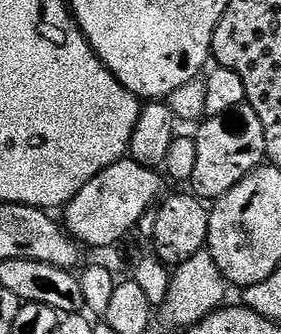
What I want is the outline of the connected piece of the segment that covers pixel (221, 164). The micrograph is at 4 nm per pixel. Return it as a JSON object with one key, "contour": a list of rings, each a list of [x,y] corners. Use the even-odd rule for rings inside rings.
{"contour":[[[246,103],[239,105],[220,117],[207,117],[199,133],[194,134],[197,143],[197,168],[189,182],[189,189],[194,196],[207,203],[214,203],[224,197],[245,175],[264,164],[265,131],[261,127],[261,119],[257,119],[257,111]]]}

